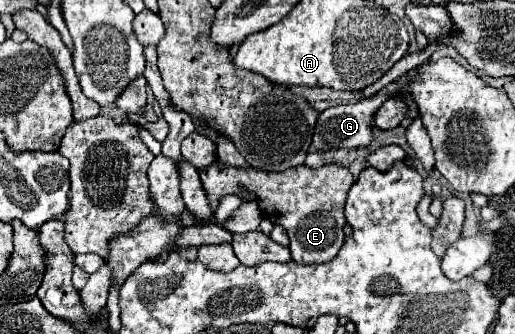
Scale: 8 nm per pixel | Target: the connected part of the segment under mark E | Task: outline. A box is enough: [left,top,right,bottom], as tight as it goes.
[200,163,354,265]

